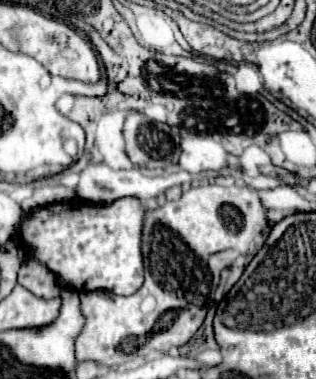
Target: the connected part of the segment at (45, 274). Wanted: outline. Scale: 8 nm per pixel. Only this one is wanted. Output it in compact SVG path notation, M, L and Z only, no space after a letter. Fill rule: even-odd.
M34 258L22 262L18 284L28 288L30 292L36 292L36 296L42 300L52 300L56 296L56 274Z

